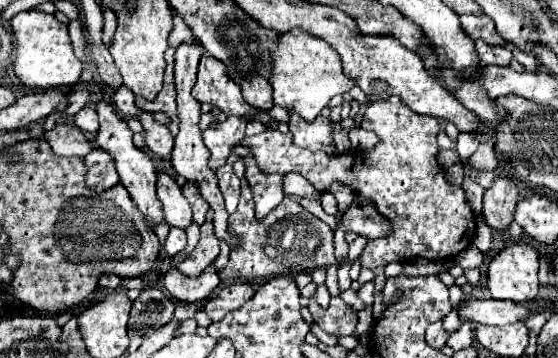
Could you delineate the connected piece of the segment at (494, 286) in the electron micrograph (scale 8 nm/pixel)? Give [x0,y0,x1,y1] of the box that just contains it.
[489,243,539,303]

